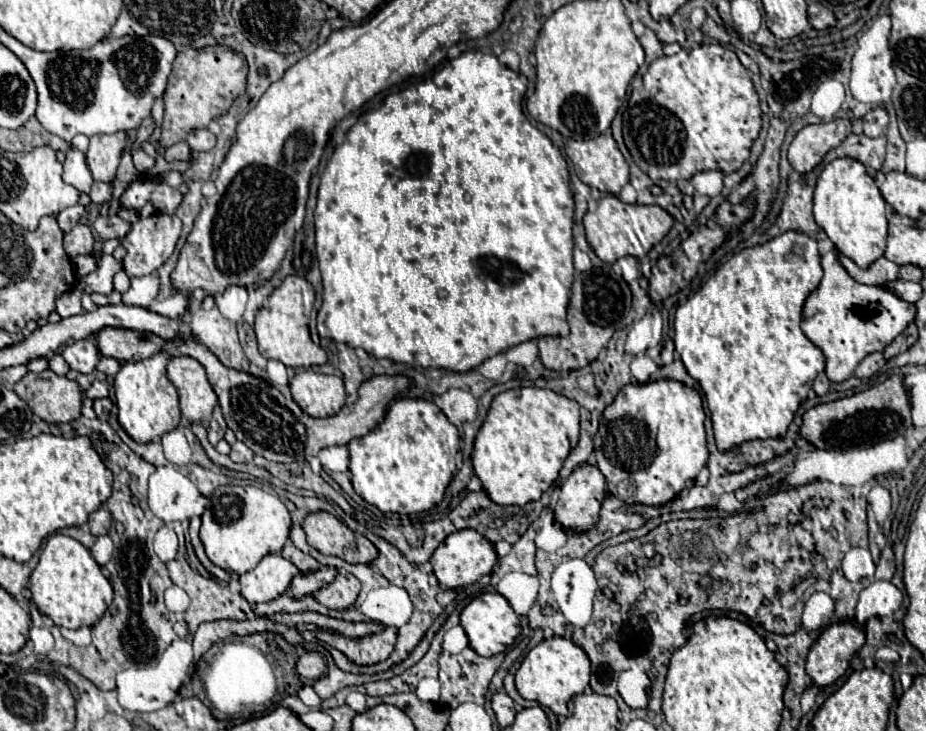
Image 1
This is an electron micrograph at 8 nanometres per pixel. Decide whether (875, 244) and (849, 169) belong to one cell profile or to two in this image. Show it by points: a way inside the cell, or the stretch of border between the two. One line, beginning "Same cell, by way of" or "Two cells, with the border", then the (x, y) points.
Same cell, by way of (857, 210)

